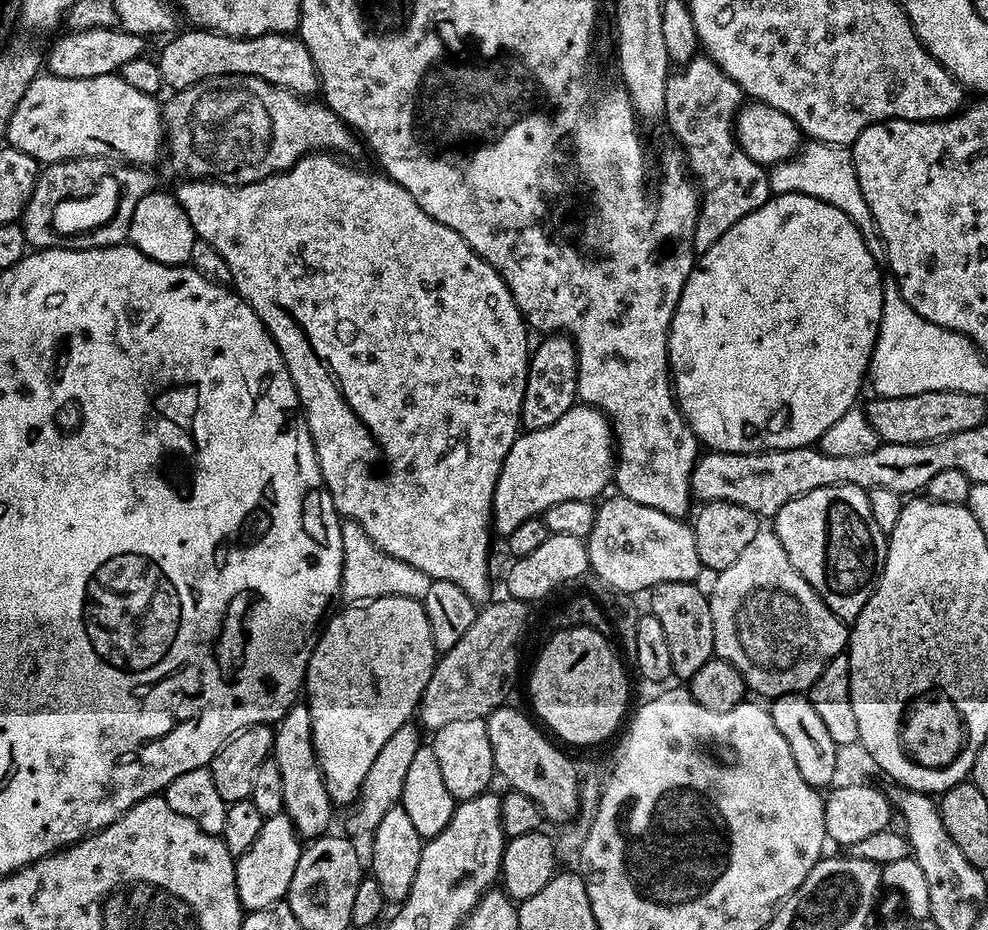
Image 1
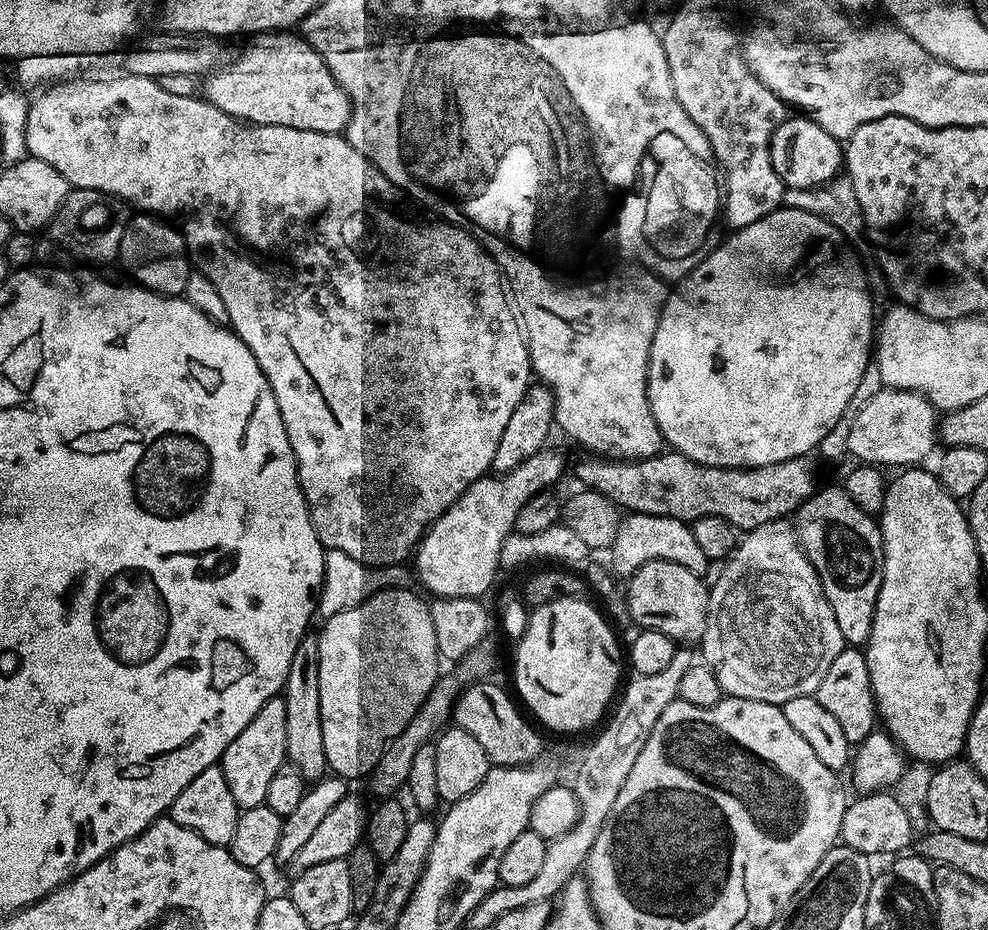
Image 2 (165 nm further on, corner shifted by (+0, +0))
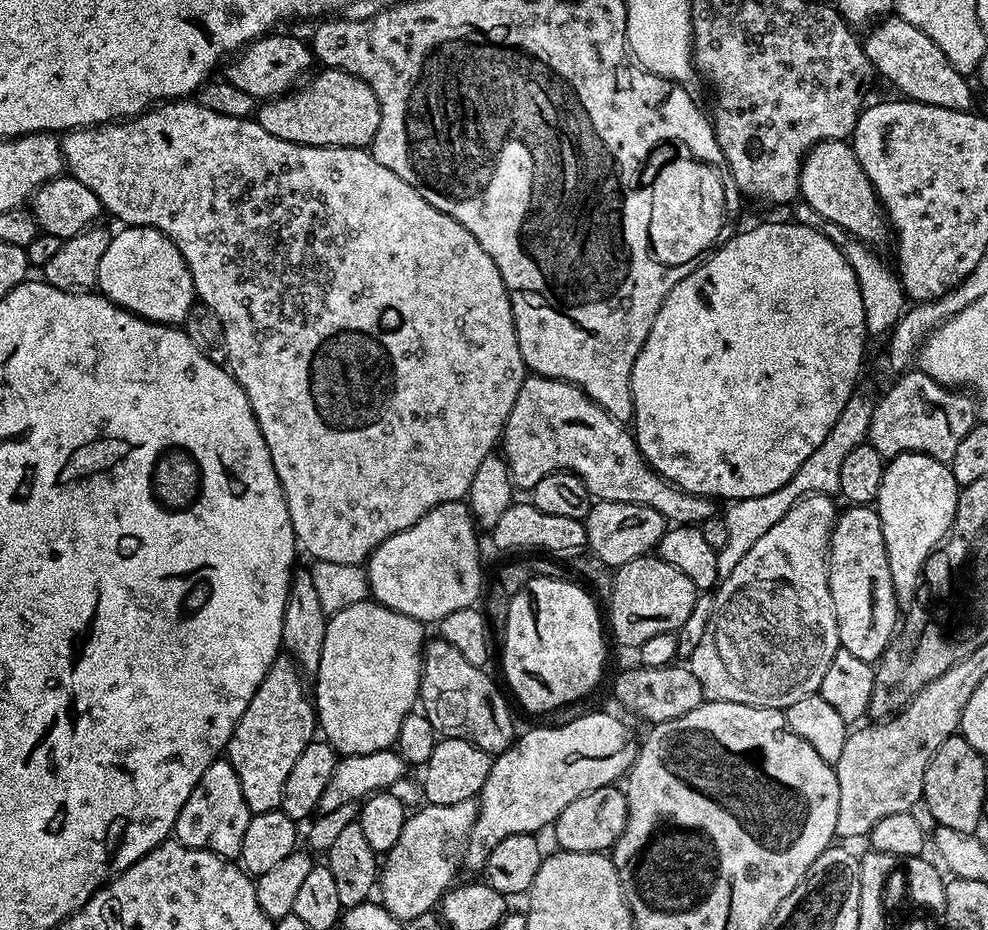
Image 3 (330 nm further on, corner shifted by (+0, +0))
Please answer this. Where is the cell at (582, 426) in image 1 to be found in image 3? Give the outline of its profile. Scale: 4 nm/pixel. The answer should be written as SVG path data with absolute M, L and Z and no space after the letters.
M464 500L430 510L414 526L386 538L366 561L368 591L375 603L421 622L439 622L454 610L473 607L484 584L476 522Z

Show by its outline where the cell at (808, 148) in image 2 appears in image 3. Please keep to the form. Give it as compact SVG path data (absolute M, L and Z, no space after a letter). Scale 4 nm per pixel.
M823 140L812 146L800 166L800 196L803 203L810 205L820 215L821 221L829 220L829 225L841 228L843 232L849 232L851 236L856 236L869 246L880 246L876 244L884 244L887 240L889 243L888 217L884 215L874 186L870 178L866 178L866 170L862 170L848 140Z

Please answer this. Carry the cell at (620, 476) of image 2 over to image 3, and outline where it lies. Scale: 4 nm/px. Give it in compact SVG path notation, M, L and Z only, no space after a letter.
M528 374L522 382L522 390L518 390L518 398L514 398L514 410L510 410L510 418L504 427L502 455L512 475L512 483L517 489L530 490L538 482L542 482L546 474L573 472L575 476L582 478L586 490L596 500L634 502L638 506L650 506L650 510L658 510L658 514L662 514L665 521L676 526L700 526L704 520L717 515L717 505L709 497L690 494L674 484L669 484L664 477L657 474L644 461L644 456L636 445L635 435L624 428L627 427L609 412L602 410L602 406L594 403L578 386L565 380Z

